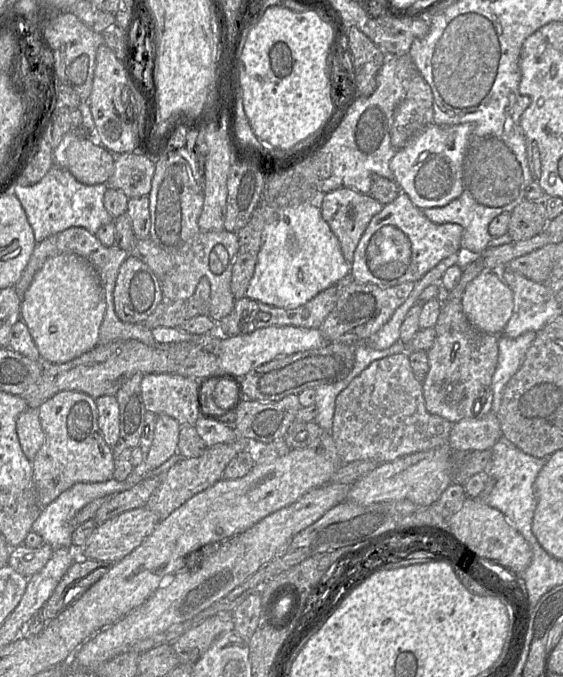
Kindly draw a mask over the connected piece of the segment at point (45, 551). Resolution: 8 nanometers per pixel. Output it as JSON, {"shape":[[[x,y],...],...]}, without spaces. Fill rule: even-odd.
{"shape":[[[44,543],[38,548],[29,548],[24,544],[12,548],[8,565],[24,577],[31,577],[40,571],[53,554],[53,548]]]}

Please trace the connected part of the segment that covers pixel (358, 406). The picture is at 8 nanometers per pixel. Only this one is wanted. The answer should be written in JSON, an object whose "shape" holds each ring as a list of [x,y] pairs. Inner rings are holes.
{"shape":[[[400,353],[373,361],[337,396],[331,435],[342,465],[357,460],[385,463],[448,444],[452,425],[450,421],[427,411],[422,382],[415,377],[408,354]]]}

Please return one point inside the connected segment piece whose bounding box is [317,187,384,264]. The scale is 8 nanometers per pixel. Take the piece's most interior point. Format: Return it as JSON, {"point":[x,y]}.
{"point":[347,212]}

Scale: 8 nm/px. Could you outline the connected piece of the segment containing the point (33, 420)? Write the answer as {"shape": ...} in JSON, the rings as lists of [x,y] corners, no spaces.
{"shape":[[[28,407],[18,416],[16,431],[23,453],[32,462],[45,439],[38,408]]]}

